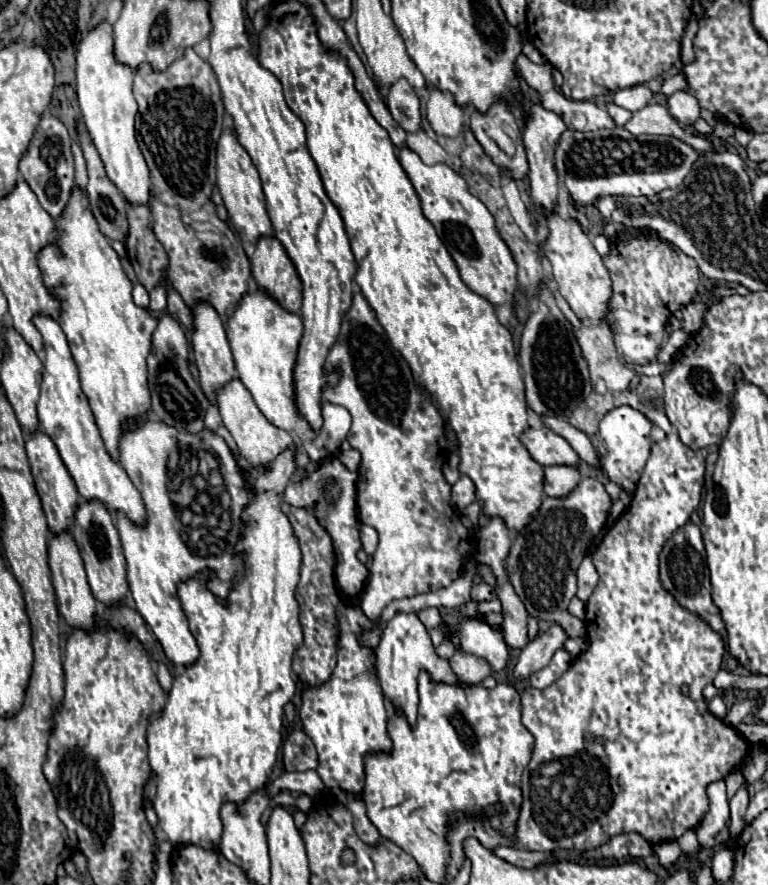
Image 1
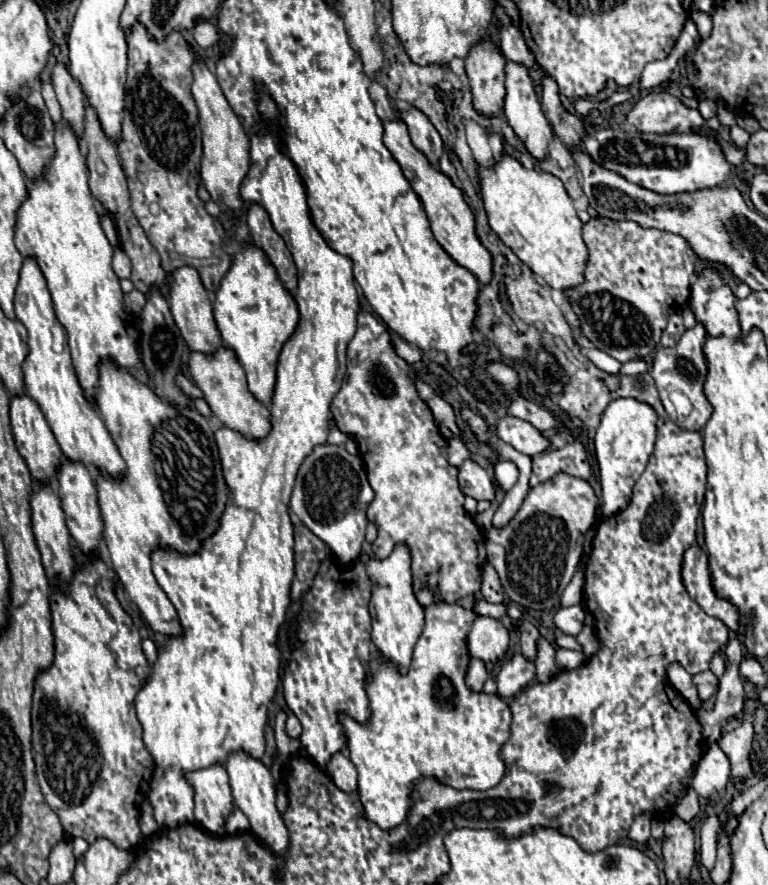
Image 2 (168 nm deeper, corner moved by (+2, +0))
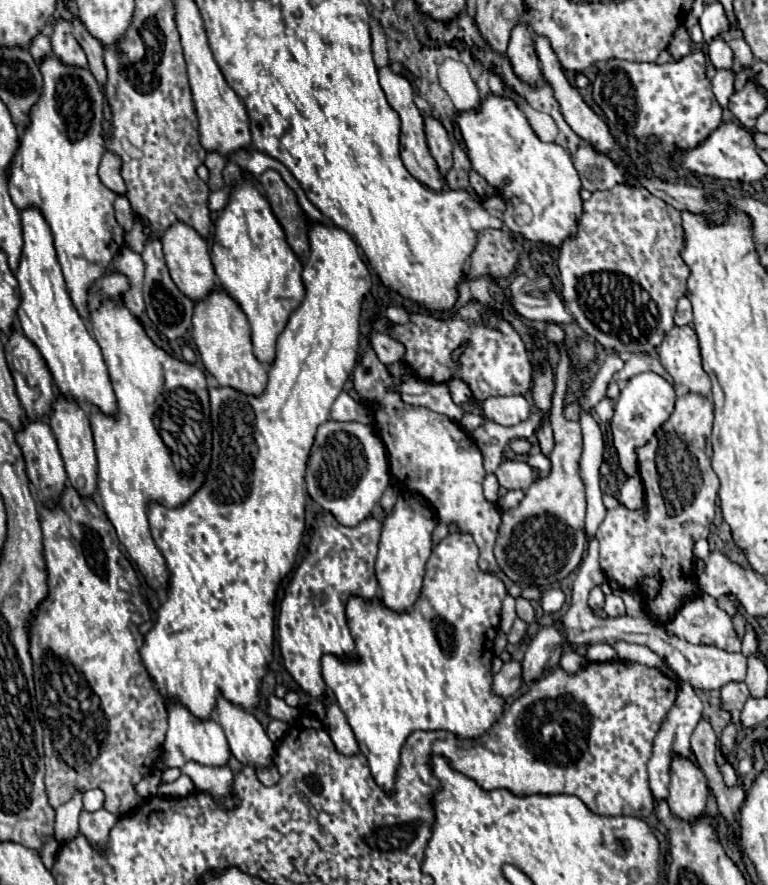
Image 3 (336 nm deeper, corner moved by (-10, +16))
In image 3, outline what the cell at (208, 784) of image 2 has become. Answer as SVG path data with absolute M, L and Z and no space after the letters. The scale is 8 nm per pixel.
M179 704L169 706L169 728L167 740L163 742L163 770L183 768L187 762L197 762L201 766L227 766L231 750L223 728L215 720L195 720L187 708Z

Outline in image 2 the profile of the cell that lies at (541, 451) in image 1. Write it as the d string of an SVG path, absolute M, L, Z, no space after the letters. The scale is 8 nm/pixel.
M515 416L501 418L495 428L495 434L503 442L511 444L517 452L523 452L531 458L549 448L549 440L545 440L537 428L533 428L531 424L527 424L525 420L519 420Z

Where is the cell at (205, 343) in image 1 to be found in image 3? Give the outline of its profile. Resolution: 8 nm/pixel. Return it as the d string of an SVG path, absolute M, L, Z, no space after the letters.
M179 222L173 224L163 236L161 236L161 244L163 244L163 252L165 252L165 262L169 268L169 274L173 278L173 282L177 284L177 288L191 298L193 302L201 302L205 300L211 292L215 292L217 282L215 282L215 268L211 262L211 254L209 254L209 246L207 242L187 224Z

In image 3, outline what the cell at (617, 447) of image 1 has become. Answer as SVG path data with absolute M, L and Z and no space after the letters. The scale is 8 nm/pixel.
M643 372L627 380L627 384L621 388L621 394L613 406L613 418L611 418L611 432L613 432L613 446L619 456L619 468L625 472L627 478L639 476L639 460L637 450L645 446L655 432L665 424L665 420L671 416L675 404L675 390L669 382L665 382L655 372Z

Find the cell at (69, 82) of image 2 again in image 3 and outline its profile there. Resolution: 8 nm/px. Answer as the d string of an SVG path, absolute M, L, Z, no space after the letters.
M55 20L55 30L51 36L51 46L53 54L67 66L77 66L77 68L87 68L87 58L85 52L81 50L79 42L71 34L71 24L65 20Z

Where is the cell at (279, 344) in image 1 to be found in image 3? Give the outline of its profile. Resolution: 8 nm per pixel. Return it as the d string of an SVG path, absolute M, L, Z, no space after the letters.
M239 182L229 198L229 204L221 212L219 220L215 222L215 242L211 248L211 258L215 266L215 274L223 290L239 304L251 324L251 340L253 340L253 354L261 364L273 364L275 360L275 346L277 338L289 322L289 316L299 308L305 298L305 286L301 280L303 266L297 260L295 252L289 248L283 228L279 226L275 214L271 212L269 202L259 194L259 190L251 182Z

